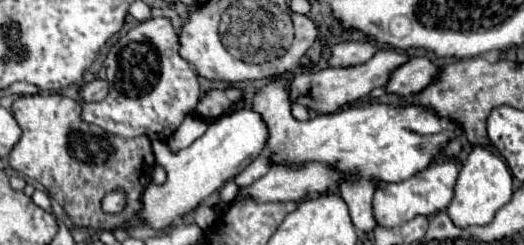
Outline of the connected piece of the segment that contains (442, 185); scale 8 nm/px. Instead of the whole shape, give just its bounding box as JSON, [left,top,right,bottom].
[373,159,459,227]

